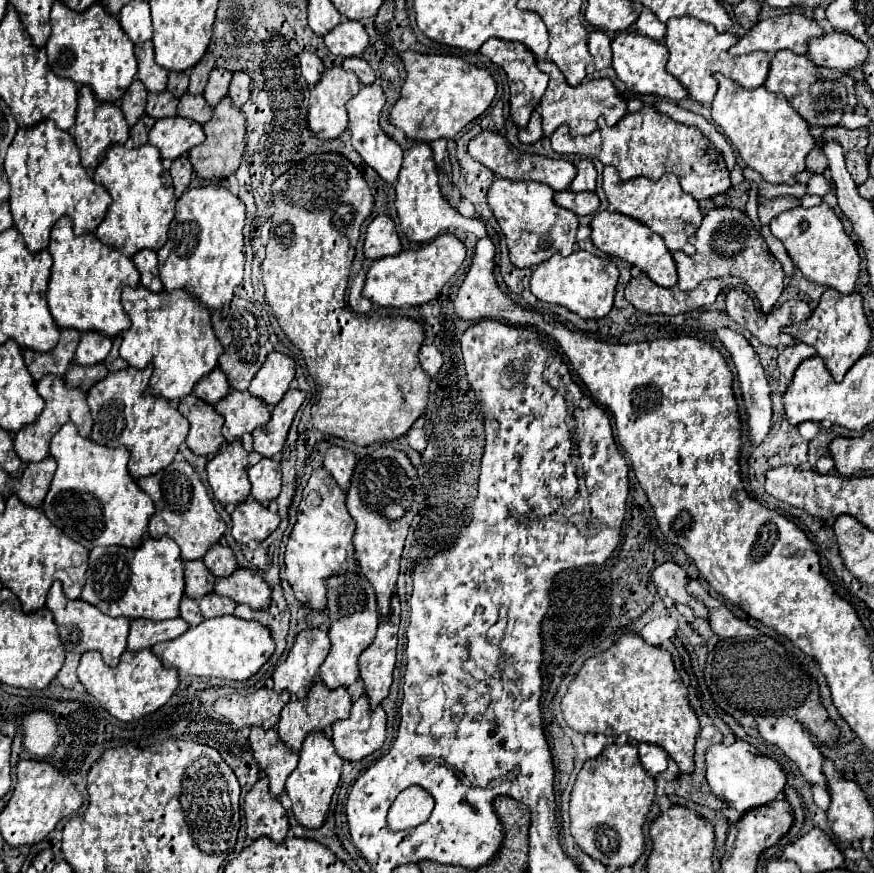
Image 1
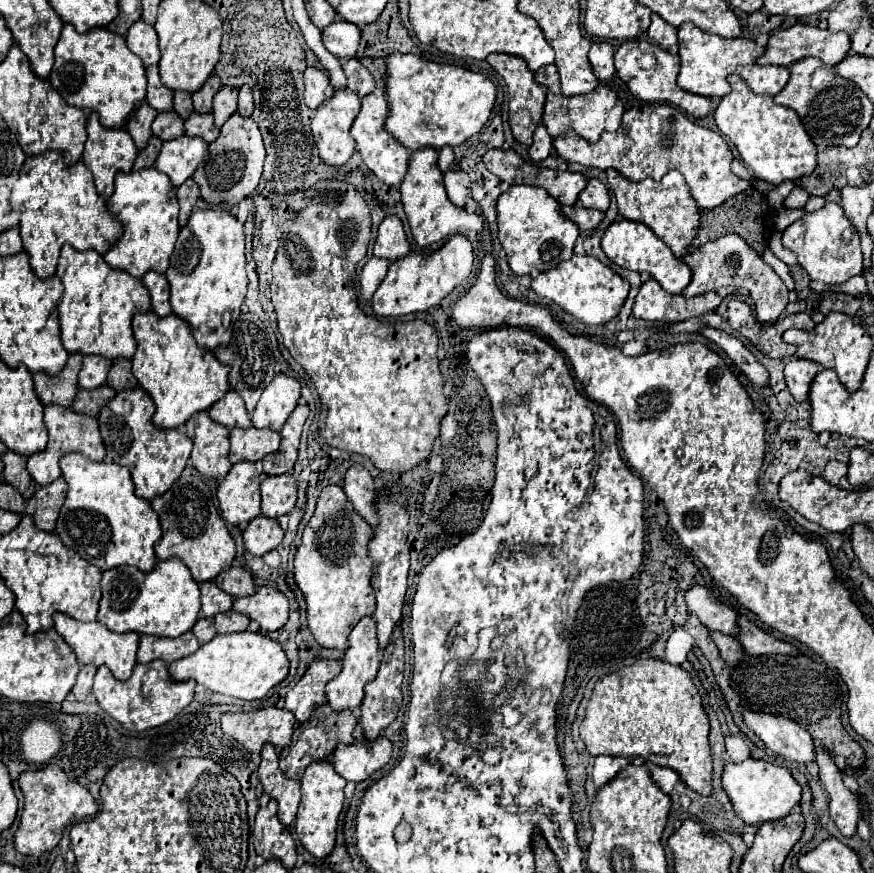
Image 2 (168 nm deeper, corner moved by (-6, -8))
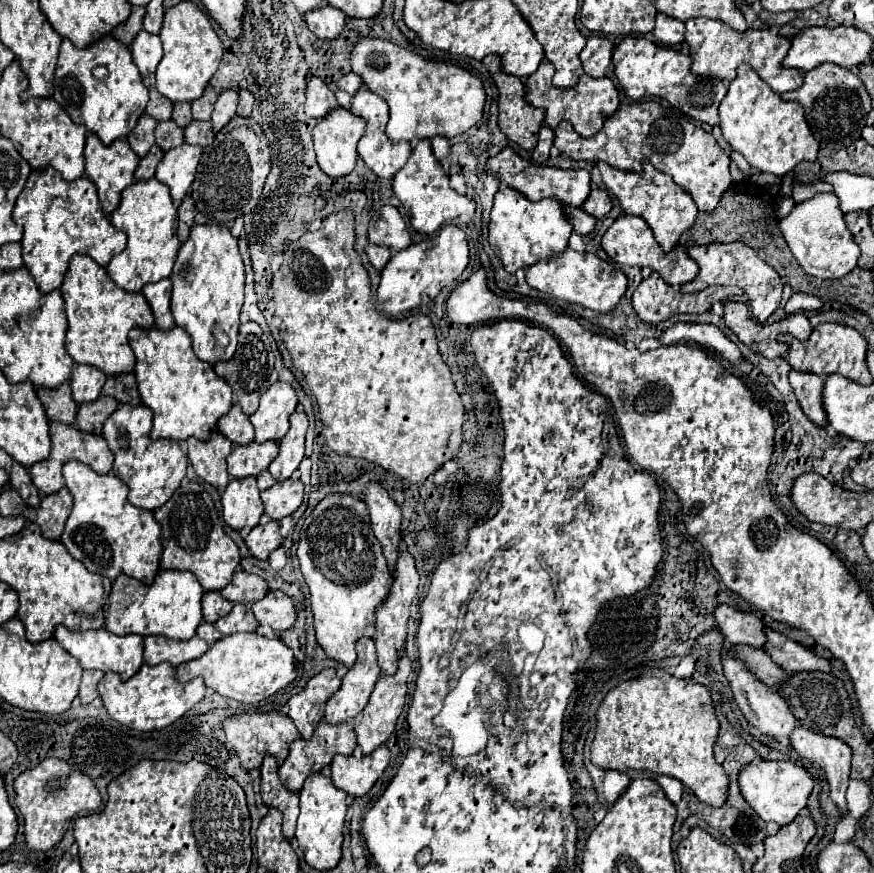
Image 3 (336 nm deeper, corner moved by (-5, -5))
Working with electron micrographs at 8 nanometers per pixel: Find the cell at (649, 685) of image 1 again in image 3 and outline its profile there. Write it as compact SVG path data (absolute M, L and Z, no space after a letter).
M650 669L642 677L624 681L614 687L598 709L598 729L592 743L592 763L604 771L650 771L656 775L670 775L686 789L690 789L702 803L712 807L722 807L728 795L728 775L714 761L714 743L720 731L718 717L714 713L714 703L710 691L692 681L678 679L662 669Z

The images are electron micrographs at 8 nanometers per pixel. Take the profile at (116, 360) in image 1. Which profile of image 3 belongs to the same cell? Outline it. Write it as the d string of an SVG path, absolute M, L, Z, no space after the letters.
M124 373L124 375L116 375L110 377L104 387L102 387L102 395L110 395L116 401L122 401L122 397L130 397L128 401L132 405L140 405L140 395L136 391L136 377L134 373Z

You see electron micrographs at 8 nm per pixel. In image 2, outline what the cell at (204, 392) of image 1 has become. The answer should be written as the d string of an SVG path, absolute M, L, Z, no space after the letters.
M229 390L217 404L213 404L209 408L209 416L215 422L219 422L223 426L229 426L229 428L251 426L251 420L247 416L247 410L245 410L245 404L243 404L243 398L235 390Z

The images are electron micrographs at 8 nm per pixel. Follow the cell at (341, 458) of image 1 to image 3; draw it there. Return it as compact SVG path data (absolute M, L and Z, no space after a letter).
M370 483L364 493L364 503L370 511L372 531L376 539L382 543L384 555L388 559L388 567L394 571L398 561L398 547L402 541L402 513L400 507L390 499L390 495L378 485Z

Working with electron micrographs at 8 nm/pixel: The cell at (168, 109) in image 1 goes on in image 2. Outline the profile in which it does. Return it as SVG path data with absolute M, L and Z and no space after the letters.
M159 112L153 120L153 134L159 136L161 140L171 140L179 138L185 134L183 128L183 118L177 112Z

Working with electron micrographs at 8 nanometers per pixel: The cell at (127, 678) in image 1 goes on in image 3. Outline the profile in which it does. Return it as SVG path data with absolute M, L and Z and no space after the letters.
M142 665L140 671L128 679L120 681L118 673L106 673L98 685L100 697L108 715L122 723L124 727L136 731L156 731L172 725L176 719L186 715L196 703L200 703L206 695L206 685L202 679L194 679L190 683L180 683L176 679L176 669L172 665Z

